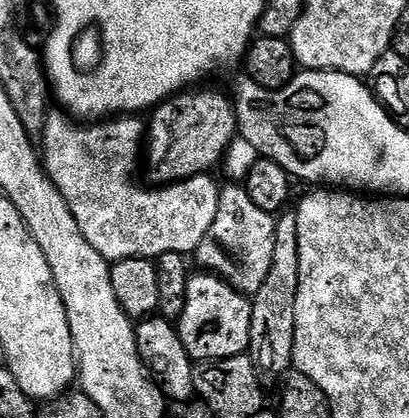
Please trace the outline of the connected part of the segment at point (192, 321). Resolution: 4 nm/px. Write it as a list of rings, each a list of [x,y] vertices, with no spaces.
[[[198,271],[190,278],[184,311],[176,324],[180,339],[195,363],[241,357],[250,347],[252,301],[247,294],[237,293],[221,277]]]

